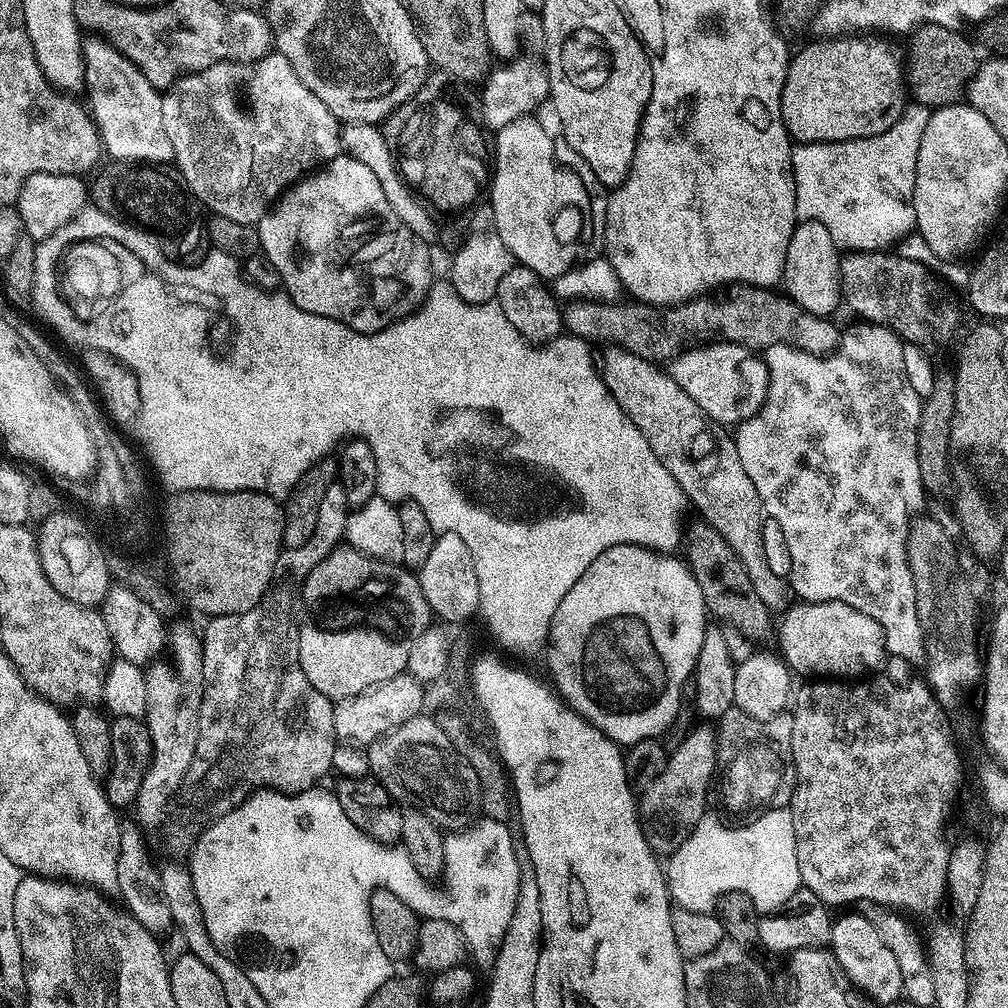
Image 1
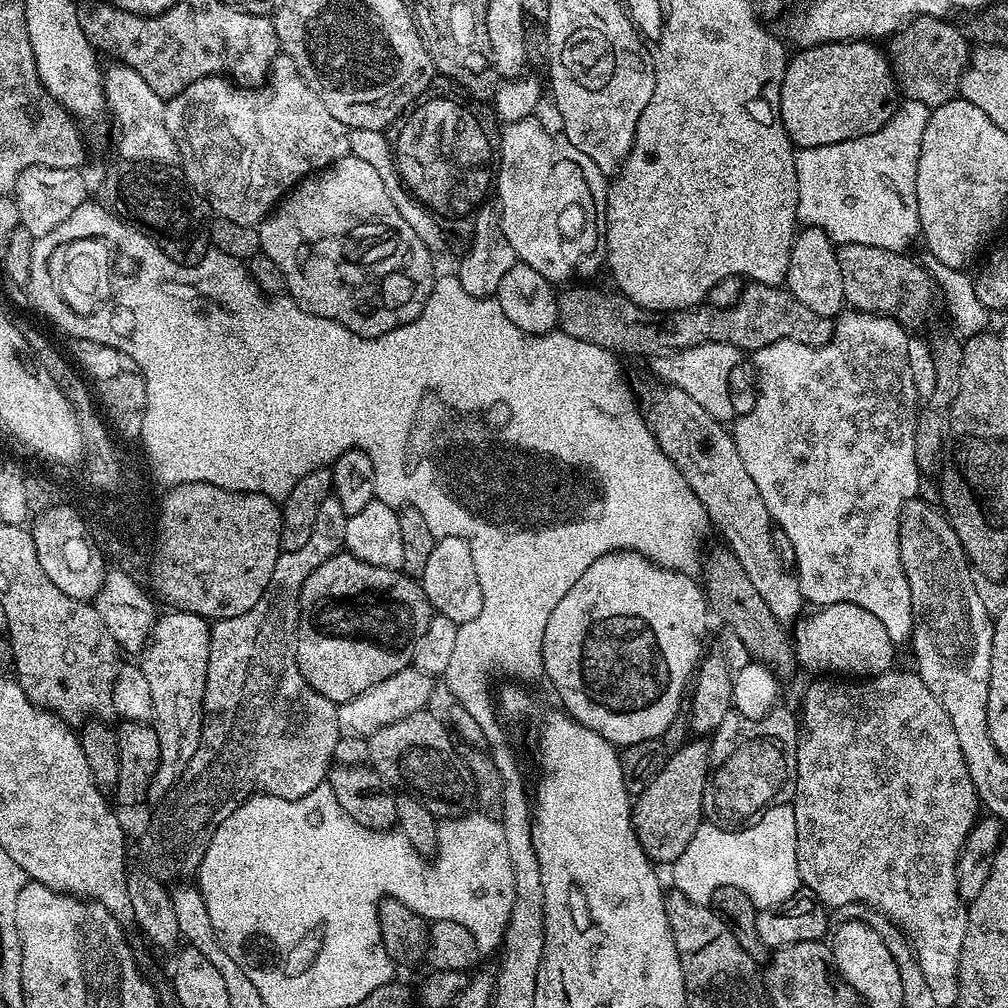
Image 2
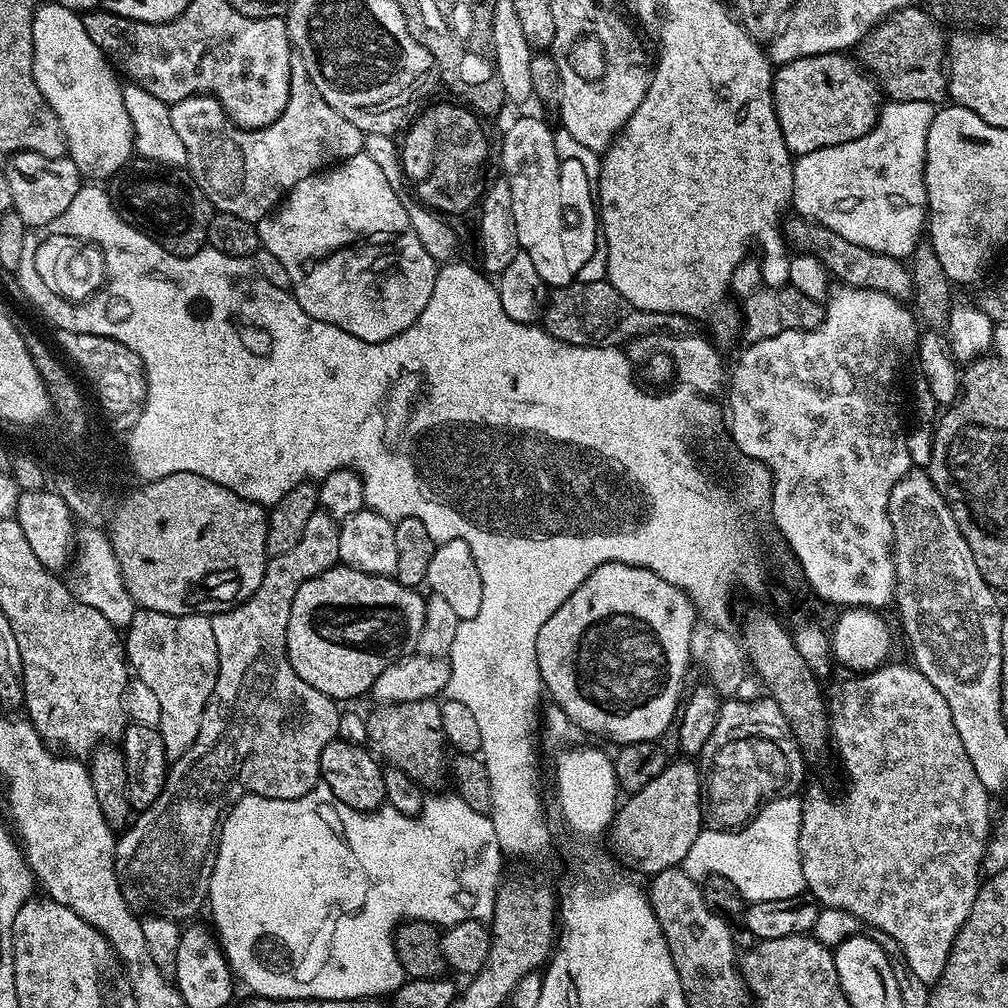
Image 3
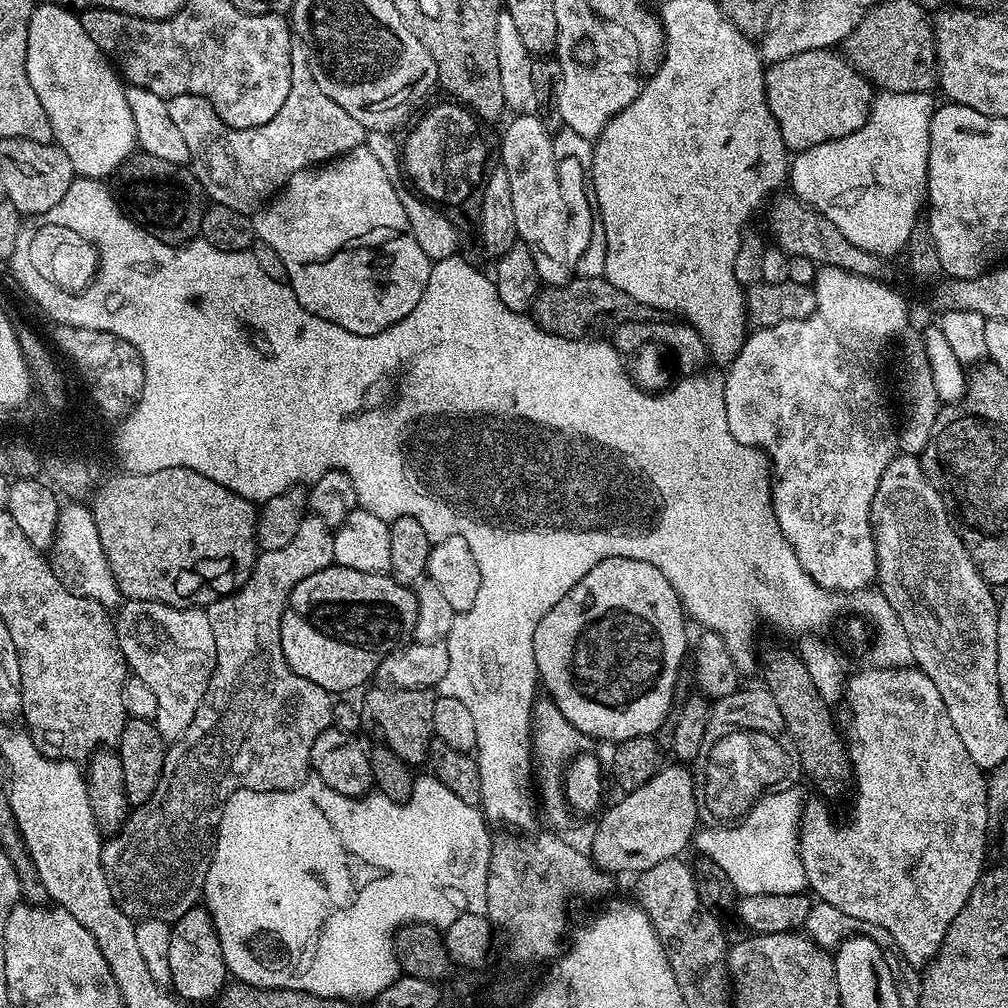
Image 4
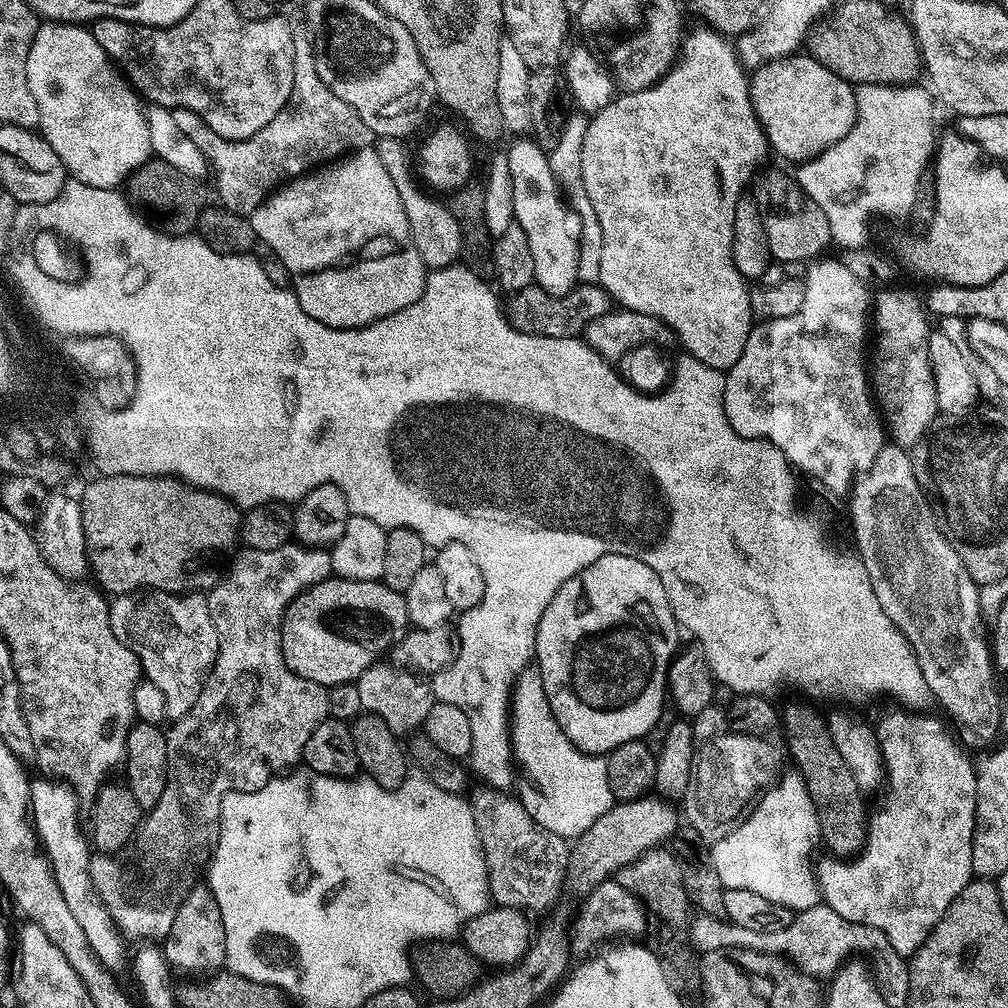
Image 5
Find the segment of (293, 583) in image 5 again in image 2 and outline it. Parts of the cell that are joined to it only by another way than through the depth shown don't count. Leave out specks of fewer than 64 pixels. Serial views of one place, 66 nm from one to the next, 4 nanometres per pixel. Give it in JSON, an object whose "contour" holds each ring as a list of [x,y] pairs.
{"contour":[[[329,494],[318,509],[317,518],[314,520],[314,526],[310,533],[310,538],[307,539],[307,543],[304,543],[303,547],[299,547],[298,550],[281,551],[278,562],[274,562],[274,574],[270,578],[270,582],[258,603],[250,610],[246,610],[246,614],[238,614],[234,618],[217,620],[211,625],[212,637],[210,638],[208,677],[206,678],[206,690],[204,691],[204,721],[202,722],[202,734],[198,742],[198,750],[194,750],[194,758],[190,758],[190,766],[186,766],[186,770],[182,770],[182,774],[175,786],[165,794],[163,800],[159,801],[157,808],[160,809],[157,810],[156,817],[153,818],[152,825],[148,828],[149,846],[158,855],[165,856],[180,872],[195,873],[197,871],[202,855],[198,845],[209,835],[211,829],[224,821],[230,814],[234,814],[234,810],[238,805],[244,803],[249,796],[263,794],[286,798],[287,800],[297,800],[306,794],[310,794],[319,784],[327,781],[328,769],[333,767],[336,743],[340,740],[342,729],[338,722],[338,714],[336,713],[338,705],[330,698],[318,694],[318,690],[314,690],[314,686],[310,686],[306,682],[306,678],[296,661],[296,642],[300,631],[300,591],[304,585],[304,580],[310,578],[310,574],[314,574],[314,570],[318,570],[318,566],[322,566],[322,562],[326,562],[326,558],[336,555],[337,552],[344,548],[348,518],[347,514],[342,510],[342,502],[338,502],[335,494]]]}

